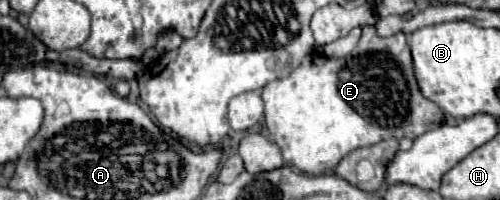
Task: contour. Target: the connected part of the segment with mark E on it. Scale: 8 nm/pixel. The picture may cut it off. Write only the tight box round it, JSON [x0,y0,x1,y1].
[263,25,443,175]

